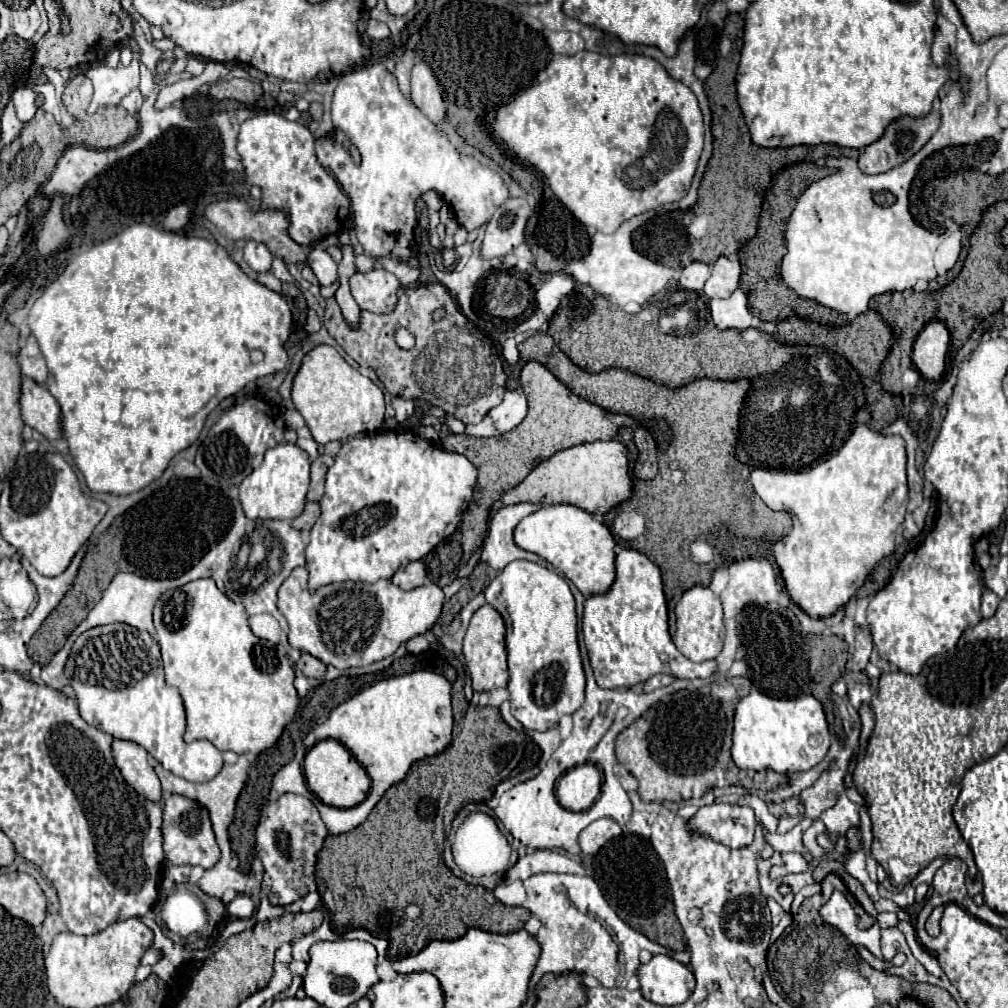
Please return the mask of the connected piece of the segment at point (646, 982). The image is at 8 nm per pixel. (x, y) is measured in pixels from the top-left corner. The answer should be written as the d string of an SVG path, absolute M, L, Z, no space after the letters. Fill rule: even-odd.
M653 956L637 970L641 994L659 1006L683 1004L695 988L693 972L669 956Z

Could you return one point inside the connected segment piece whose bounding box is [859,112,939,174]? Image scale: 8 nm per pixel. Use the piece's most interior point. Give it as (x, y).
(902, 139)

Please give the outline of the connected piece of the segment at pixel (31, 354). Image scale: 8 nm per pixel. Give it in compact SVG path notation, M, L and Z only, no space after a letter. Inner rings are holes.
M29 336L25 340L25 346L21 348L17 358L19 358L19 364L21 364L21 374L25 378L35 380L37 384L47 382L47 364L45 364L41 348L39 348L39 344L33 336Z

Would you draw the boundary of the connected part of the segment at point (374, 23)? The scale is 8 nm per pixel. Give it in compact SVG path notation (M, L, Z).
M369 20L366 33L371 40L383 40L390 36L390 30L379 20Z

